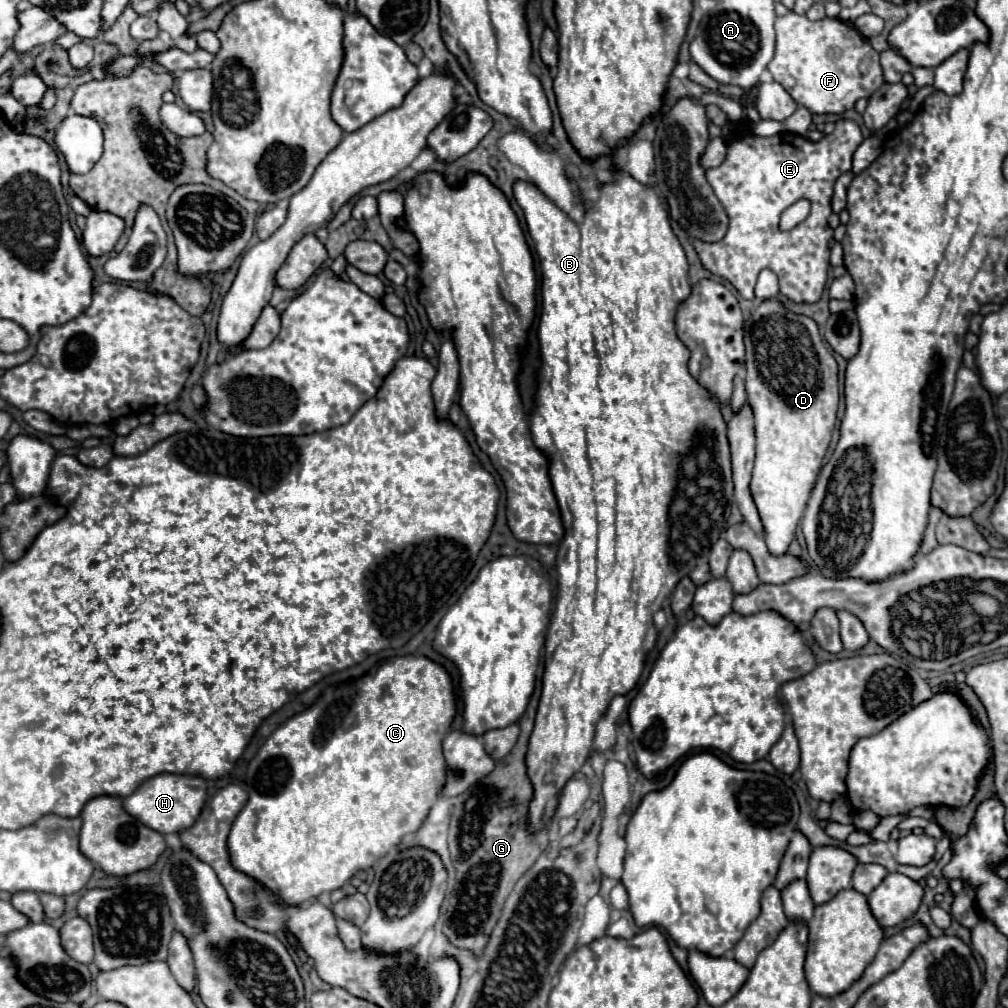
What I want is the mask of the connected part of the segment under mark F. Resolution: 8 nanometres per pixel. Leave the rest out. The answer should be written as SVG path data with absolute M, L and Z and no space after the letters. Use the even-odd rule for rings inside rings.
M788 12L782 18L776 18L776 54L768 64L768 70L774 82L782 84L786 92L794 98L798 106L804 106L812 114L844 114L846 110L854 108L856 100L870 98L882 84L882 68L878 52L872 50L868 40L858 34L858 30L838 18L822 18L822 20L808 20L806 16L798 16Z

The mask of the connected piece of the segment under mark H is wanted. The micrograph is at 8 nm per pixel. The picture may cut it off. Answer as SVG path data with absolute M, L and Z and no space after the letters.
M158 774L142 782L136 792L124 798L124 810L160 834L184 832L186 828L190 828L190 824L194 824L198 812L202 812L206 796L208 796L208 780L202 776Z

